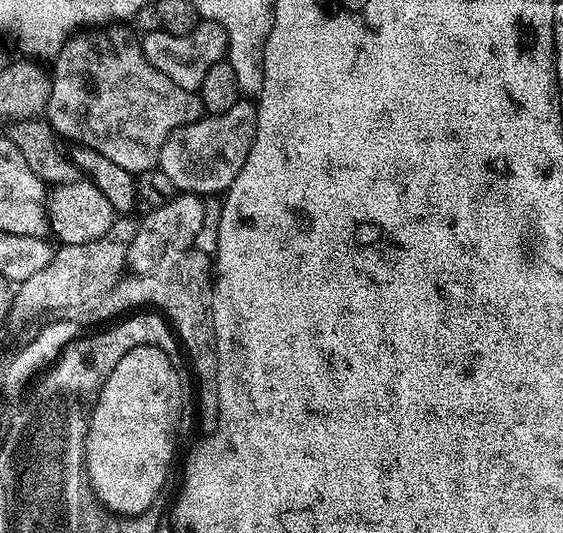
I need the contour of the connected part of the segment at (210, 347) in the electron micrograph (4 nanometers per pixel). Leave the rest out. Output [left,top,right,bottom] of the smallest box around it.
[102,251,218,436]

